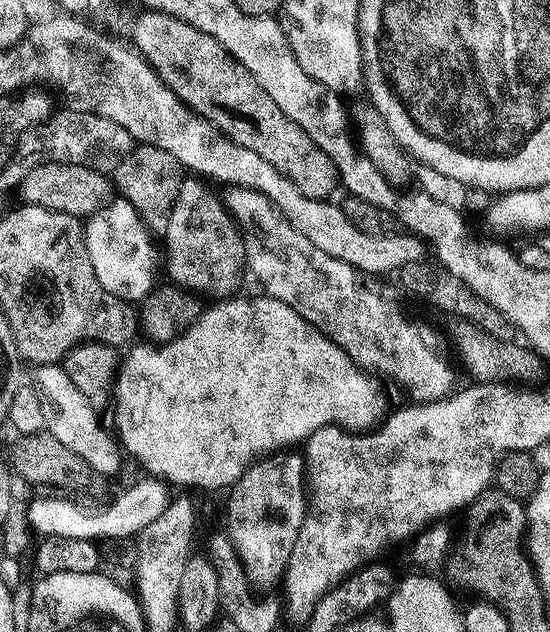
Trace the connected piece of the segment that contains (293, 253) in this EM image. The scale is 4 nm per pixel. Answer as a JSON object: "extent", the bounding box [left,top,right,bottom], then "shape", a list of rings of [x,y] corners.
{"extent":[225,187,456,404],"shape":[[[228,187],[225,192],[225,203],[232,220],[239,226],[243,234],[243,245],[247,255],[246,267],[259,279],[259,284],[266,295],[280,300],[297,312],[301,318],[305,318],[311,325],[336,346],[346,356],[355,361],[364,370],[376,368],[384,372],[391,380],[396,380],[412,397],[412,401],[421,404],[430,404],[432,400],[446,400],[456,391],[455,368],[456,365],[447,361],[443,353],[443,344],[435,333],[431,324],[423,320],[407,321],[407,316],[391,300],[386,300],[381,293],[369,285],[363,284],[364,277],[355,271],[353,266],[325,254],[325,250],[317,250],[305,234],[297,234],[293,226],[279,213],[279,208],[252,188]]]}

